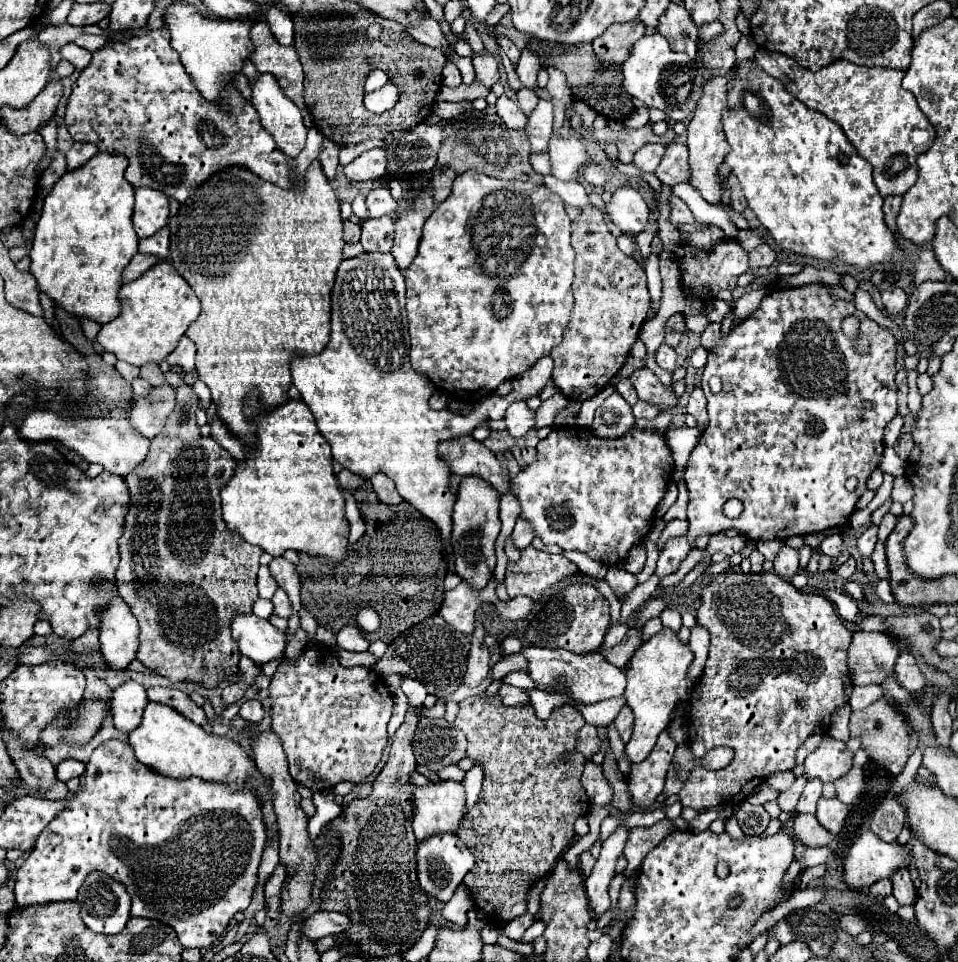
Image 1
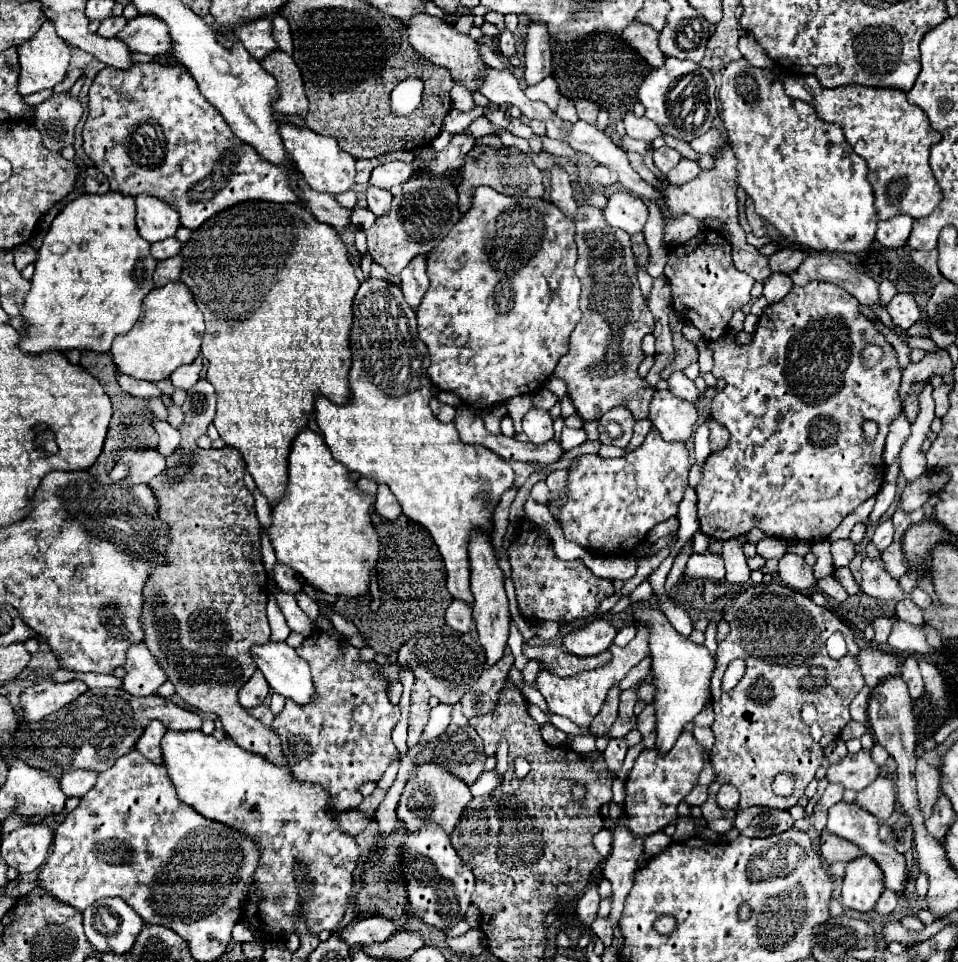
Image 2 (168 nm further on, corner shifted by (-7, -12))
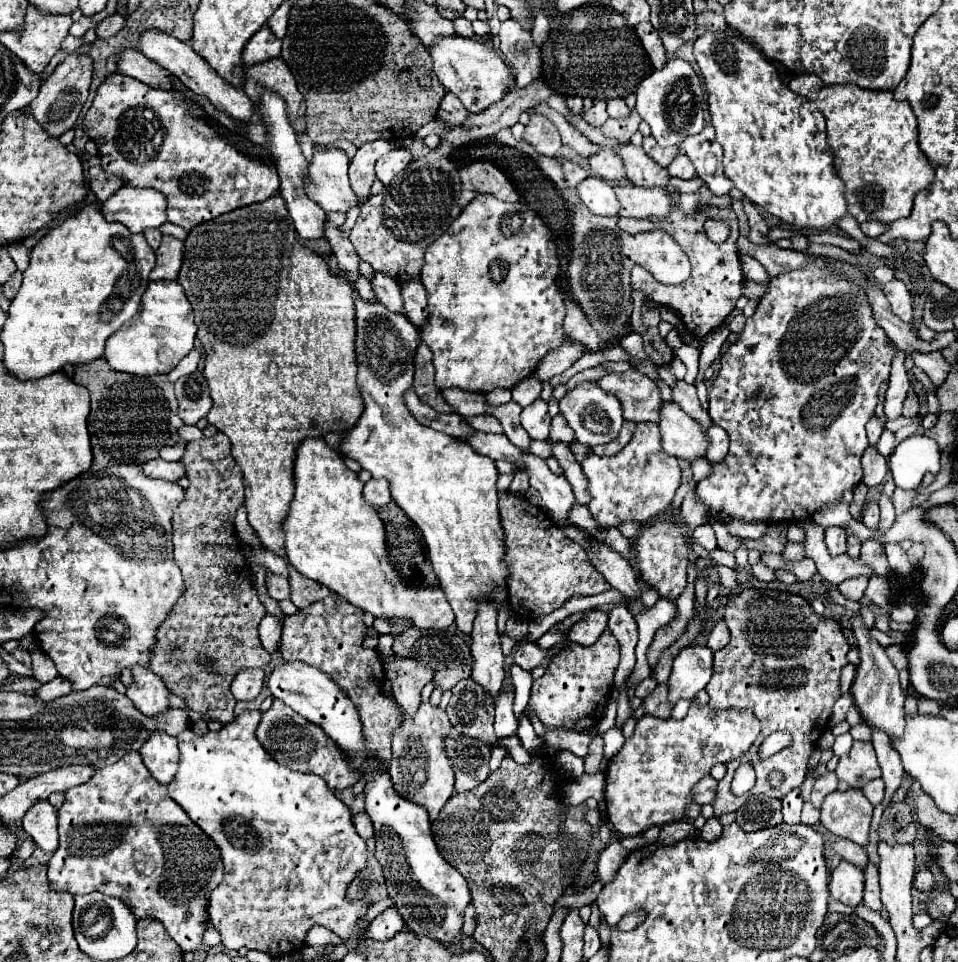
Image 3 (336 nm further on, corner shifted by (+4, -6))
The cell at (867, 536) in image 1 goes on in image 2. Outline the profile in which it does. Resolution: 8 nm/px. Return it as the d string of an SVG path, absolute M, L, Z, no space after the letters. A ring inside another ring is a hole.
M882 520L882 522L878 524L878 528L874 530L872 542L874 542L876 548L882 552L882 550L886 550L886 548L892 544L892 536L894 536L892 520Z

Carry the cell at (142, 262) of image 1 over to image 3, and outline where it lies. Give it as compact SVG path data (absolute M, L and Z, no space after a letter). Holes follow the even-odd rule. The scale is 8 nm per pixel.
M163 236L161 246L155 250L157 264L149 274L149 280L175 280L181 268L183 242L171 236Z

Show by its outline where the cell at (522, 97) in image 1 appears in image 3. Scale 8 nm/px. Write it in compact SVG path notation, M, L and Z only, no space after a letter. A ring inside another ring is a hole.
M531 114L529 122L525 126L523 140L533 144L535 150L545 156L555 156L557 150L561 148L561 136L559 136L557 128L541 114Z

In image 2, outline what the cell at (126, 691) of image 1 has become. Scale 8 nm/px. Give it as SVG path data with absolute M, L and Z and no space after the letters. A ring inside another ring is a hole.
M152 720L152 724L148 724L148 728L144 730L144 736L140 736L136 750L142 752L150 762L164 766L164 758L162 758L162 738L164 738L164 724L158 720Z

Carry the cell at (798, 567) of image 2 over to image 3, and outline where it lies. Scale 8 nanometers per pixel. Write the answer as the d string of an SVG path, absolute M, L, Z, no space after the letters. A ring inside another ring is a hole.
M793 542L785 544L785 550L783 550L781 556L783 556L785 560L789 560L789 562L799 562L799 560L803 560L803 558L805 558L805 554L803 554L803 544L793 544Z

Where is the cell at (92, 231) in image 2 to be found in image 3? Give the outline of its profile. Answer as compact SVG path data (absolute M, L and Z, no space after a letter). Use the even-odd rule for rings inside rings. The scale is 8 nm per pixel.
M99 202L85 204L51 226L31 250L29 268L23 272L23 284L7 312L1 332L1 342L5 346L3 362L7 370L17 378L41 378L61 370L65 364L83 364L101 358L105 340L137 314L153 266L155 252L147 246L145 236L131 234L121 222L103 218Z

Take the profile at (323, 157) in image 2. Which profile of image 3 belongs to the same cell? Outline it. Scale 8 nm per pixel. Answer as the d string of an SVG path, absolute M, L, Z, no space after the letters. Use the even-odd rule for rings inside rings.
M315 146L313 158L307 164L305 194L325 212L347 212L347 208L357 202L347 178L347 168L349 158L343 150Z

